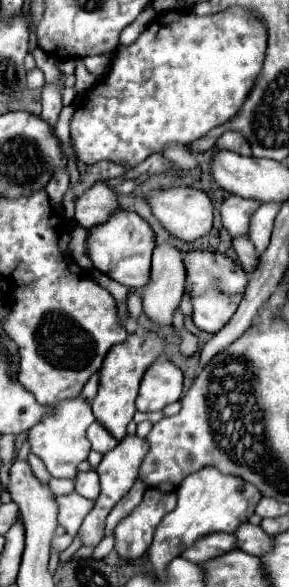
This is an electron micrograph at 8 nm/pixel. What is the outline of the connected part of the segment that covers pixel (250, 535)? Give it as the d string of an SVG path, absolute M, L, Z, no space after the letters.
M248 522L240 524L234 536L236 536L236 548L246 554L262 556L272 546L272 536L268 536L260 526L252 526Z

